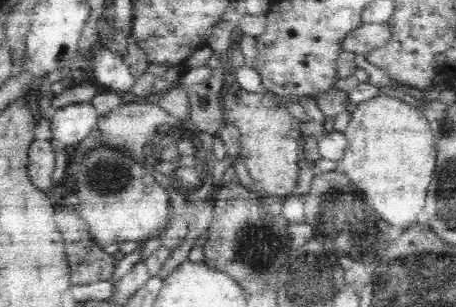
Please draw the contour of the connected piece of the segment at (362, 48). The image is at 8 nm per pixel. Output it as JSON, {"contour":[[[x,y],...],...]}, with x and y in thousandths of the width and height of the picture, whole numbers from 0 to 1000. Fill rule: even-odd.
{"contour":[[[849,72],[792,78],[748,134],[748,166],[803,179],[822,156],[836,156],[853,127],[857,91]]]}

